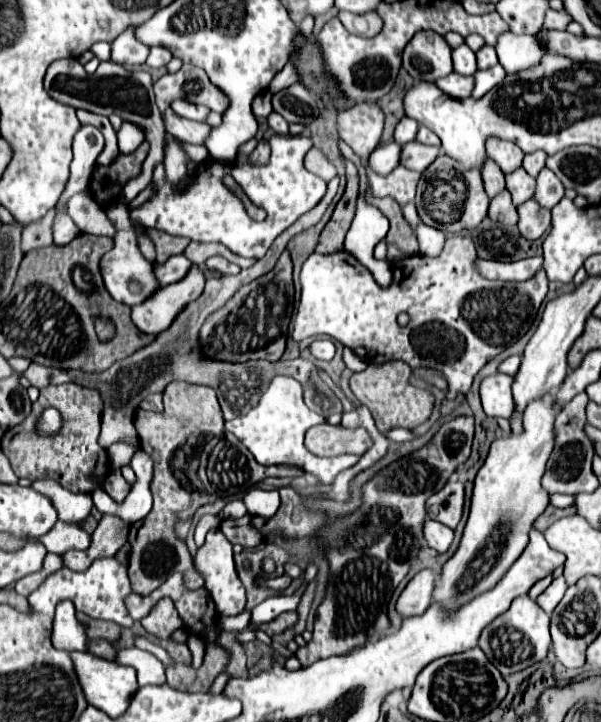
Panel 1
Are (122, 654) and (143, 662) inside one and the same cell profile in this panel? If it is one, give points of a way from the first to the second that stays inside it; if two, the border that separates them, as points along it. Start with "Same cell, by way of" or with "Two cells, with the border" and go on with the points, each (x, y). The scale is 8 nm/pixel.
Same cell, by way of (133, 656)

